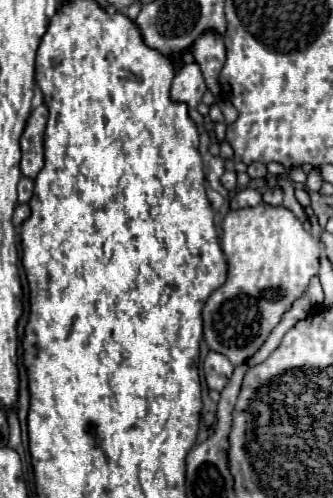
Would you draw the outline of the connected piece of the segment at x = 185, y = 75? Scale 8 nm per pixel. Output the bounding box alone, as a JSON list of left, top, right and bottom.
[170,63,206,109]

